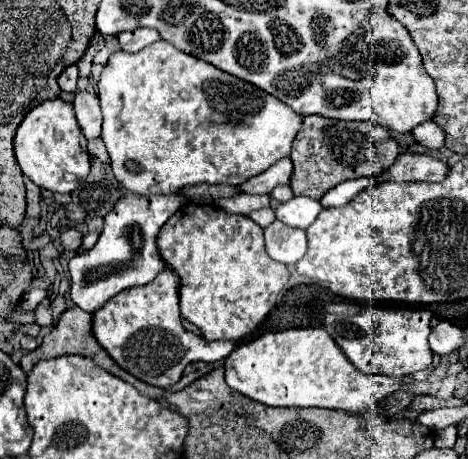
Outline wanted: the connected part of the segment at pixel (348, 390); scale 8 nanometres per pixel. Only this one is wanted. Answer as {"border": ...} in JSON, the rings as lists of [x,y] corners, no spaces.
{"border":[[[290,328],[280,332],[266,332],[256,340],[241,343],[226,358],[224,363],[224,377],[226,384],[240,394],[248,396],[266,406],[300,406],[300,408],[328,408],[328,410],[342,410],[346,414],[362,416],[376,408],[376,404],[390,394],[394,394],[402,382],[390,376],[374,376],[364,374],[362,370],[354,368],[354,364],[344,356],[332,336],[322,328]]]}

